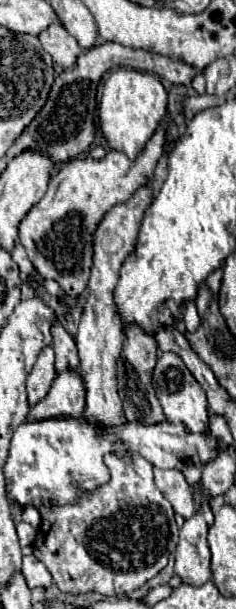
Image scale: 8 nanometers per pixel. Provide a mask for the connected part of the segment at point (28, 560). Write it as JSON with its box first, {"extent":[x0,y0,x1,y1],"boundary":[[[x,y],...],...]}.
{"extent":[21,556,53,588],"boundary":[[[23,556],[23,568],[21,568],[21,572],[23,572],[25,582],[27,582],[29,588],[37,588],[37,586],[49,588],[51,582],[53,582],[49,570],[35,556]]]}

